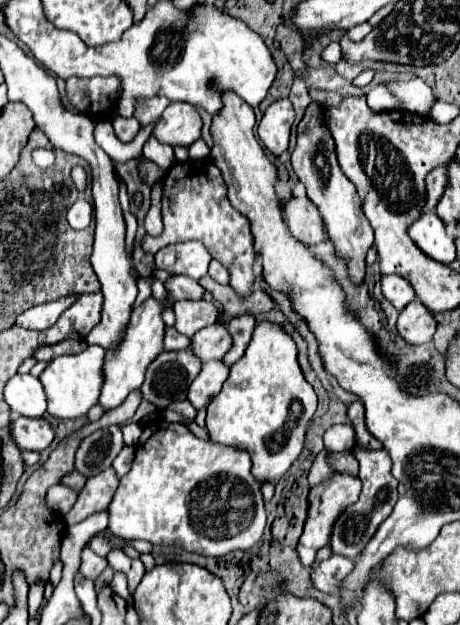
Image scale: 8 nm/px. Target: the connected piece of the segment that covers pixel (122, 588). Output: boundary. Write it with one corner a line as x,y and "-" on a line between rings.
116,573
116,575
114,575
110,587
112,587
122,599
126,599
126,601
130,599
130,591
128,591
128,585
126,585
126,577
124,577
122,573

